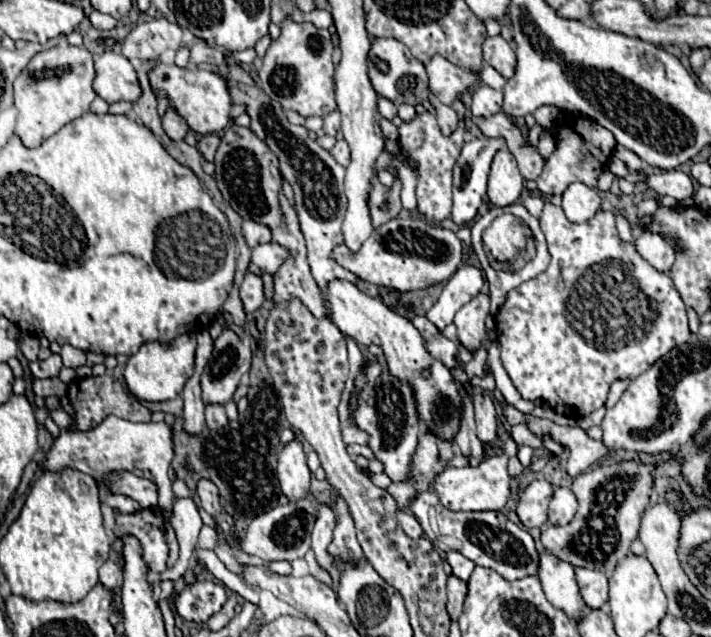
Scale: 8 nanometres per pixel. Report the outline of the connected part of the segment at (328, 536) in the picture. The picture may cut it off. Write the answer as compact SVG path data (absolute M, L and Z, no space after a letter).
M322 505L320 507L320 517L316 519L314 531L312 531L312 549L316 553L316 561L322 569L330 571L332 569L332 555L328 551L328 545L332 543L332 533L336 527L336 515L330 507Z

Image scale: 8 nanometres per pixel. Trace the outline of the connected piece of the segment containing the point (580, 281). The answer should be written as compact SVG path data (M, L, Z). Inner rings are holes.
M546 203L542 217L540 217L540 227L546 235L548 241L548 251L552 255L552 261L548 265L548 269L544 273L540 273L538 277L522 283L520 287L512 289L506 297L506 303L500 307L496 319L496 335L498 335L498 345L500 345L500 359L502 365L508 373L508 377L512 379L512 383L516 385L516 389L520 391L520 395L528 401L538 401L542 399L544 403L550 405L552 411L566 415L570 419L580 419L590 415L592 411L600 409L606 403L610 385L618 379L636 379L640 373L644 373L656 359L660 359L662 355L666 355L670 349L686 343L690 339L690 329L688 329L688 317L686 317L686 305L678 293L678 289L672 285L672 279L654 269L652 265L648 265L648 261L644 261L634 243L626 243L620 239L616 227L614 227L614 215L610 211L598 211L590 221L578 225L578 223L570 223L562 211L562 207L556 207L552 203Z

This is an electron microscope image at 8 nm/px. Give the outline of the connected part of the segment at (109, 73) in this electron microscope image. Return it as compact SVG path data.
M104 51L102 55L94 55L94 63L96 63L96 81L94 81L94 89L96 93L106 99L108 103L116 103L116 101L128 101L134 103L140 99L142 89L138 83L138 73L132 67L132 63L118 51Z

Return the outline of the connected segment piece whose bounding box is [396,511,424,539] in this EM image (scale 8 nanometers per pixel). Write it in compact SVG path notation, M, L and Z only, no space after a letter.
M400 511L400 513L396 515L396 519L398 519L400 529L402 529L408 537L418 539L418 537L424 533L424 531L422 531L422 527L420 527L420 523L416 521L416 517L414 517L414 515L410 515L410 513L406 513L406 511Z

